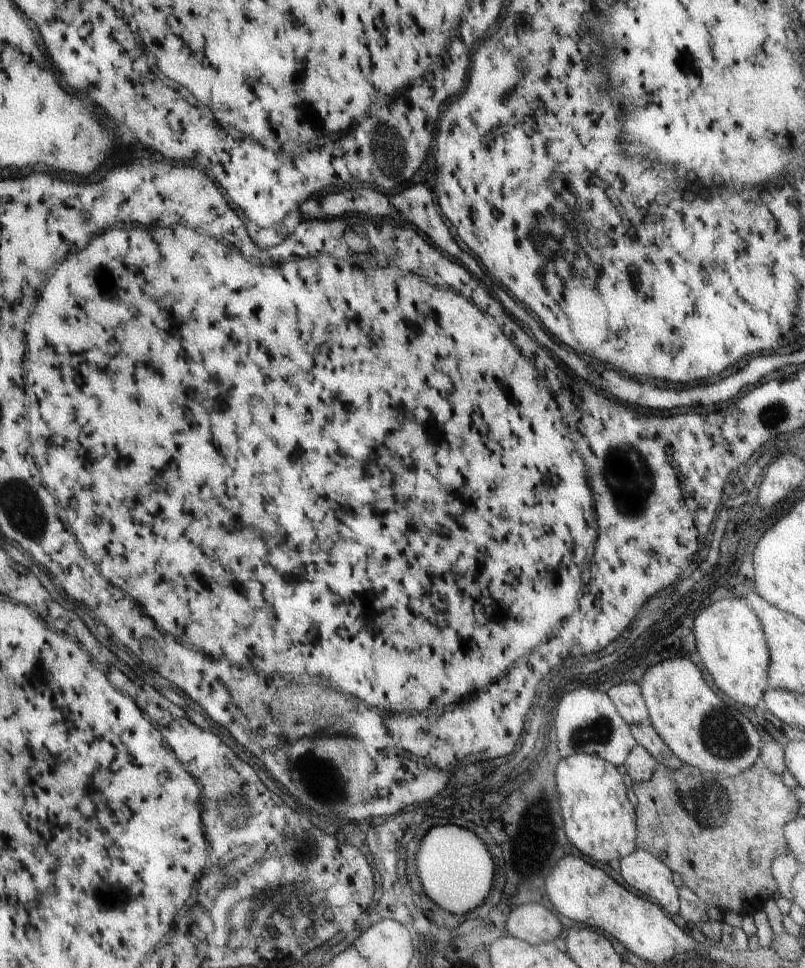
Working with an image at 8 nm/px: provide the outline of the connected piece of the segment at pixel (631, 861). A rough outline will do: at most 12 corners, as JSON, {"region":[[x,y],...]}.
{"region":[[641,849],[619,861],[625,884],[679,910],[671,870]]}

